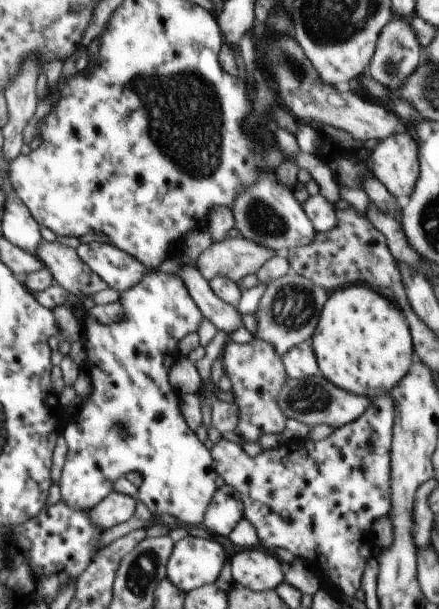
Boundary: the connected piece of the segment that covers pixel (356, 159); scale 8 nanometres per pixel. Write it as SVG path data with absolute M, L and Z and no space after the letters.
M316 125L316 128L321 136L316 157L329 167L336 183L341 187L345 185L347 189L363 187L363 175L372 175L367 167L372 151L343 129L329 125Z

